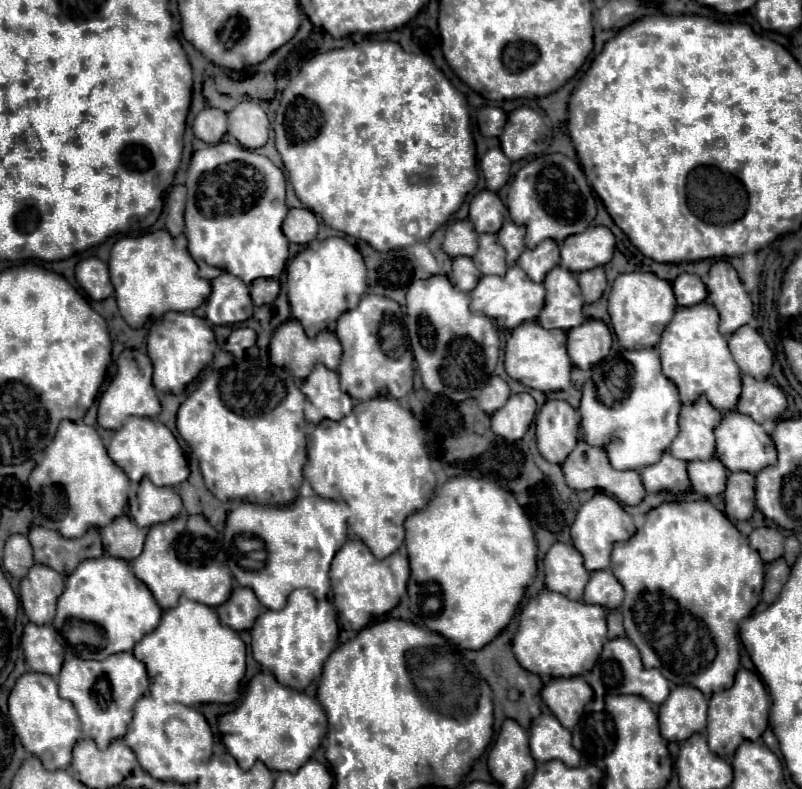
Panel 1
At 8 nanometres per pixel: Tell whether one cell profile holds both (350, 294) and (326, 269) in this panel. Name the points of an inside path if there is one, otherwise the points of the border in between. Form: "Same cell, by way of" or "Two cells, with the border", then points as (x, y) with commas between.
Same cell, by way of (352, 278)

